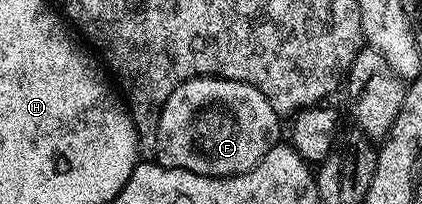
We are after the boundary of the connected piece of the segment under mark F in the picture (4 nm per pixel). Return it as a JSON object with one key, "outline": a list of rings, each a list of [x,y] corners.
{"outline":[[[193,77],[191,81],[176,87],[164,103],[156,135],[157,164],[205,177],[234,177],[238,173],[246,173],[256,167],[256,163],[260,163],[260,159],[264,159],[267,151],[276,144],[274,132],[278,129],[278,121],[280,115],[272,103],[256,91],[256,87],[223,77]]]}

